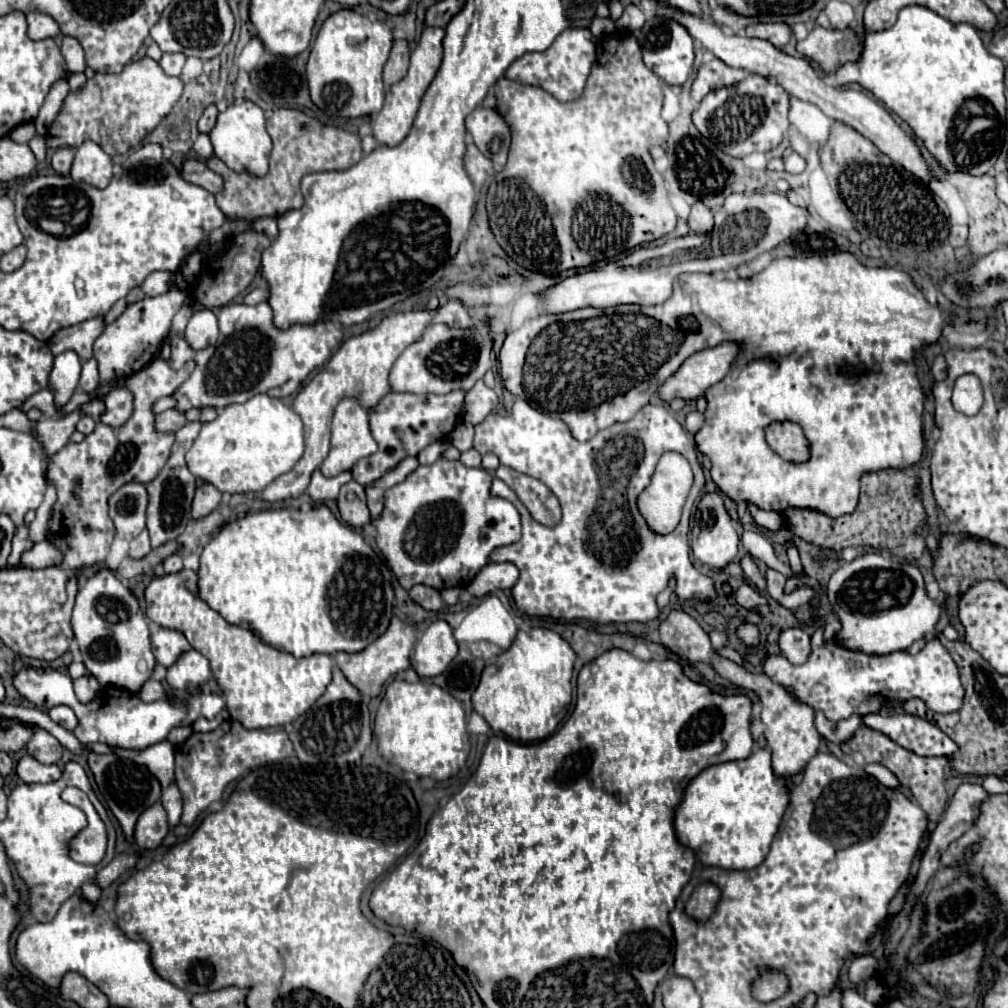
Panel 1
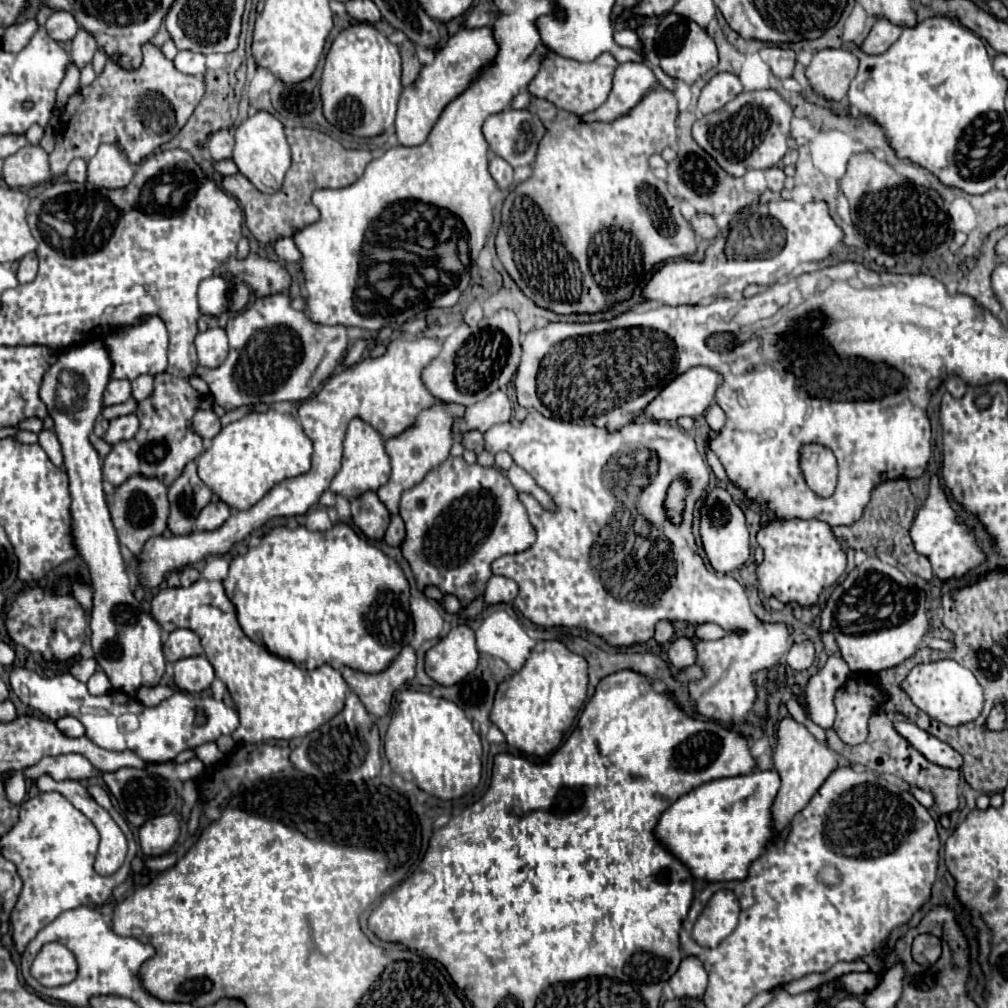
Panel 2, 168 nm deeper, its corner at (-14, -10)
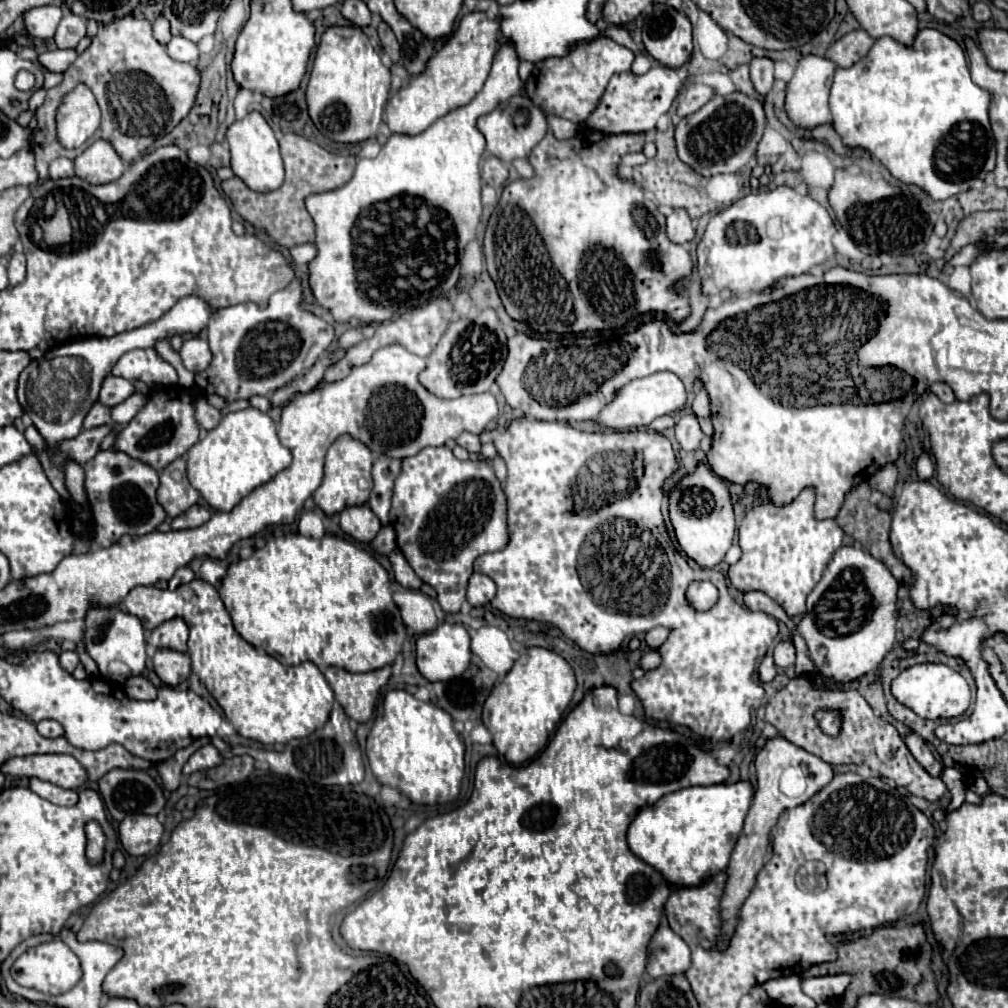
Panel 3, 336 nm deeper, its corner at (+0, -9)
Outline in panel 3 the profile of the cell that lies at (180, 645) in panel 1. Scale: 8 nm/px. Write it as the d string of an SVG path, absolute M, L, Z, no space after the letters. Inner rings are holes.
M171 618L151 630L147 644L155 646L155 648L171 648L177 652L187 652L187 638L189 638L189 628L187 628L185 620Z

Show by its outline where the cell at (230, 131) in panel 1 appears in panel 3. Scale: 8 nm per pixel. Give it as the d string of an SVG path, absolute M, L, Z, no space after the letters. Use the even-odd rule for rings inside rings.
M251 112L243 120L233 122L227 130L227 142L231 148L231 170L251 190L271 192L283 184L283 160L279 154L279 142L259 112Z

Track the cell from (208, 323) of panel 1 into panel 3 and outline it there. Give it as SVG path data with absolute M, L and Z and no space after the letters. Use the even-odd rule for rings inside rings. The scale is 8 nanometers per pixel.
M205 336L187 338L179 354L185 368L191 372L203 372L211 362L211 350L209 350L209 344L205 342Z

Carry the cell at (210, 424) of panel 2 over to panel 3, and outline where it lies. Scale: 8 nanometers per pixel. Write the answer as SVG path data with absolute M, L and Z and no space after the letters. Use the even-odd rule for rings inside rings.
M201 396L197 400L197 404L195 404L195 418L197 418L197 422L199 422L201 428L213 430L219 424L219 420L223 418L223 414L215 406L211 406L205 396Z

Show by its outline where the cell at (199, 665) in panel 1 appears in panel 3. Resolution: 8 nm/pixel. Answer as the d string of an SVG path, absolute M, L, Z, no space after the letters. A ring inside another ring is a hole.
M157 650L153 656L153 668L155 674L169 686L177 686L183 680L187 680L191 672L191 660L187 654L177 652L177 650Z

